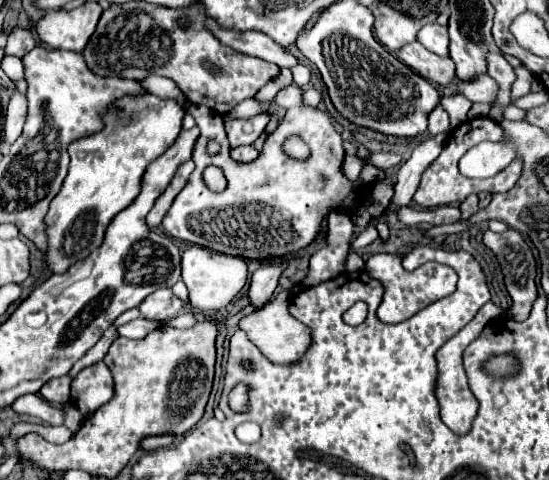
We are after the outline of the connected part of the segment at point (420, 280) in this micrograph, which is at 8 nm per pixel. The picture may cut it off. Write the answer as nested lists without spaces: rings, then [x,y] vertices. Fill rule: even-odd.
[[[384,252],[370,256],[366,261],[365,271],[371,278],[381,281],[381,285],[385,289],[377,315],[381,321],[387,321],[387,323],[403,321],[403,319],[411,317],[411,313],[417,313],[421,307],[427,307],[431,303],[449,296],[455,291],[458,281],[455,271],[446,265],[428,262],[413,272],[407,272],[401,267],[400,256]]]

